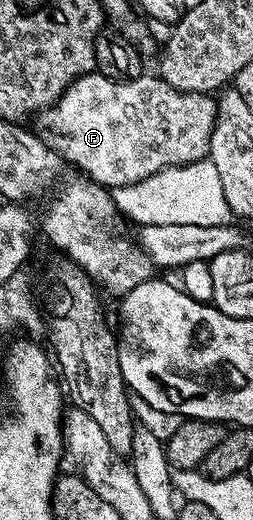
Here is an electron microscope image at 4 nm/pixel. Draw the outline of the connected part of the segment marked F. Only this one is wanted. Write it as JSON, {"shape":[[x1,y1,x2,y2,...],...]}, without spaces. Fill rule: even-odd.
{"shape":[[91,72,84,73,83,76,73,81,67,87,67,91,63,94,56,103,49,106,44,113,36,118,36,128,39,130,39,136,49,148,55,150,60,155,62,162,75,165,82,169,84,176,90,181,96,181,97,184,106,187,116,187,119,185,130,185,131,183,139,183,143,179,147,179,151,175,155,175,159,171,163,171,172,165,190,165,196,161,203,161,208,158,209,144,211,143,211,135,213,128,217,122,217,102,210,94,207,93,184,93,175,87,171,87,165,81,162,81,160,76,142,75,136,77,133,81,113,81,110,77,104,77,102,73]]}

